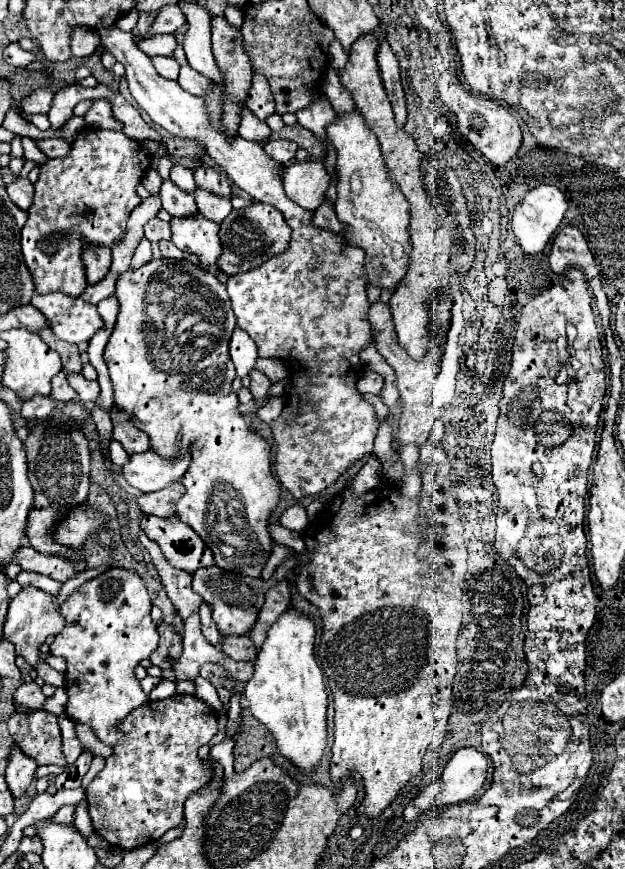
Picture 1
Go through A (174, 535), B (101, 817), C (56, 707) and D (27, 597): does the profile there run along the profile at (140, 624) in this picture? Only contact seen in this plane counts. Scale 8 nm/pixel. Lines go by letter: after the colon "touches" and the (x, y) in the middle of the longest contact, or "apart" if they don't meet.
A: apart
B: touches (123, 719)
C: touches (67, 700)
D: touches (63, 619)

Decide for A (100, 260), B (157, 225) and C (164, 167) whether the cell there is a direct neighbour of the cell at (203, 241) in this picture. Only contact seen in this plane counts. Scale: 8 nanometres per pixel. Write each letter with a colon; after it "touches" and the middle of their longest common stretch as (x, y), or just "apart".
A: apart
B: touches (170, 230)
C: apart

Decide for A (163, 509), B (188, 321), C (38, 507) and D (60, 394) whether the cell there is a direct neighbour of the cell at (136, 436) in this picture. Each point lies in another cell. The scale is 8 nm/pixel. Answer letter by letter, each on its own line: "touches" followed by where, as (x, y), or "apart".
A: apart
B: touches (135, 426)
C: apart
D: apart

